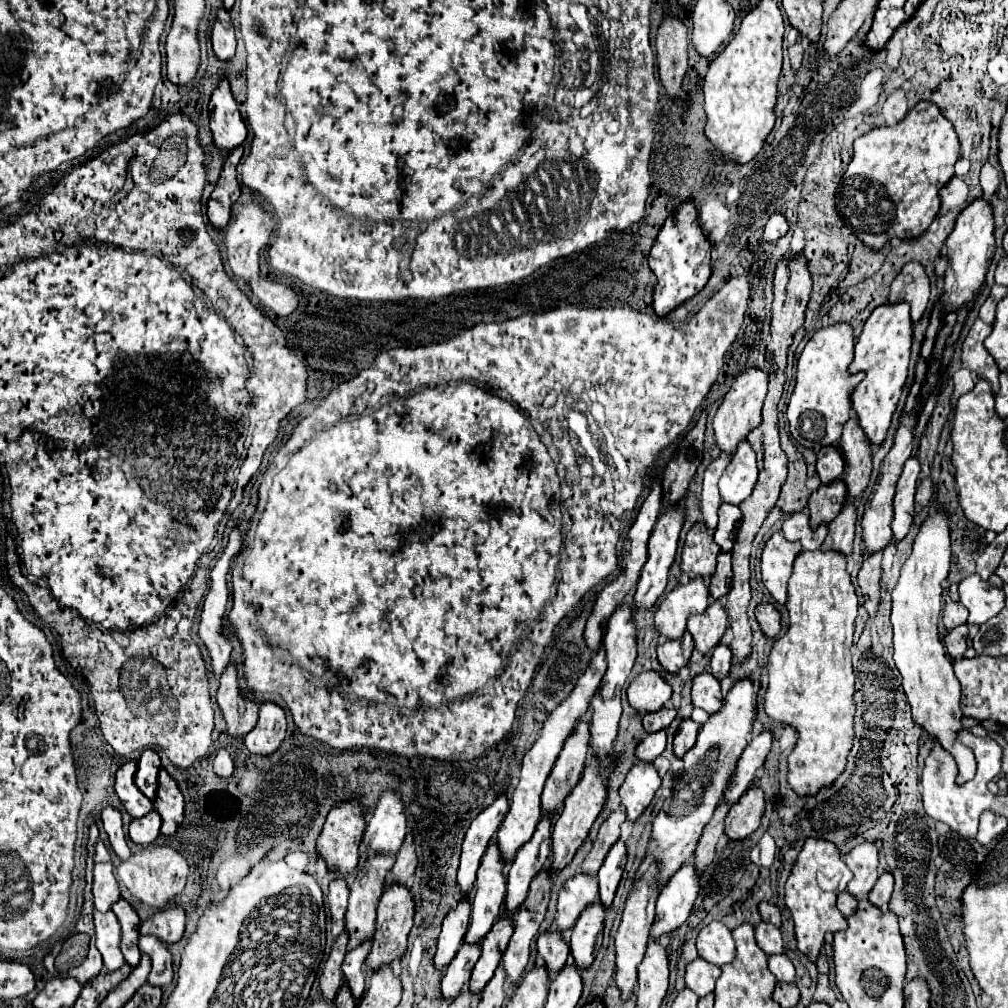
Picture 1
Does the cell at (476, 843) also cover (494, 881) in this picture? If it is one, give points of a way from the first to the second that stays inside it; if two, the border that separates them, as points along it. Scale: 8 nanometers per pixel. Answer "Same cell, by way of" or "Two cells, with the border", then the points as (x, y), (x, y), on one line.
Two cells, with the border (474, 884), (477, 878), (477, 871), (481, 866), (482, 858), (485, 856), (485, 851), (487, 850), (487, 847), (489, 847), (490, 842), (495, 838)

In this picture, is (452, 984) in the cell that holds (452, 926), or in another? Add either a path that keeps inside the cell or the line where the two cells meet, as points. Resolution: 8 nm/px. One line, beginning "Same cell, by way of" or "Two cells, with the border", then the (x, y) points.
Two cells, with the border (444, 972), (455, 958), (455, 955), (457, 955), (462, 942), (464, 942)

